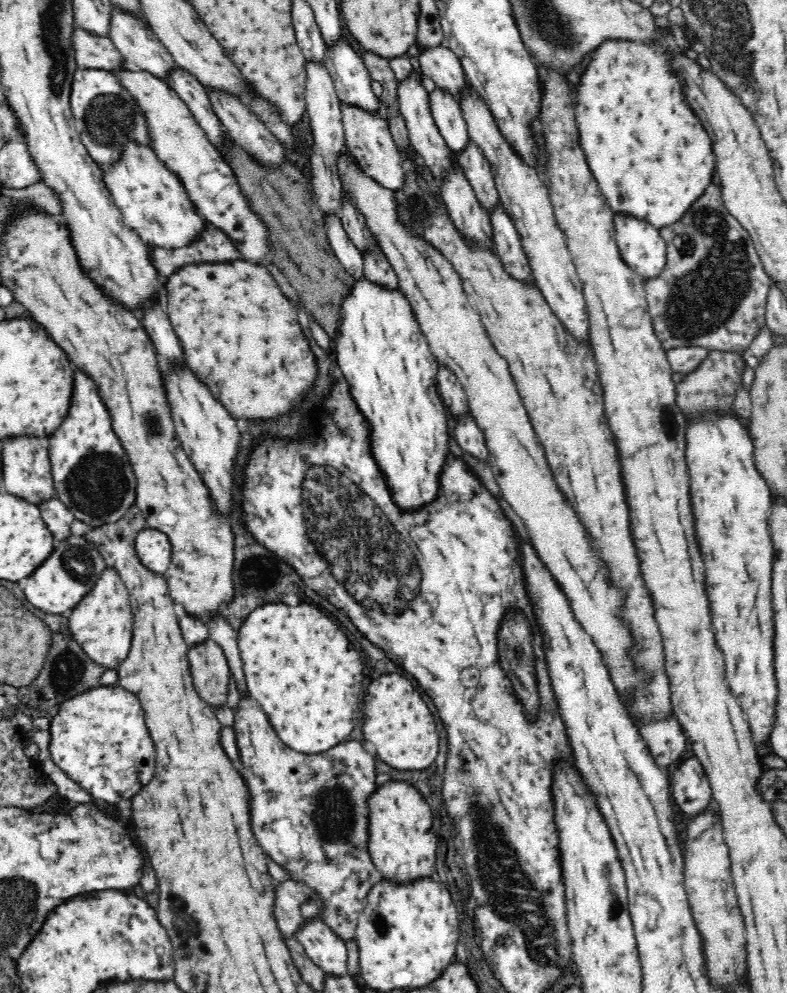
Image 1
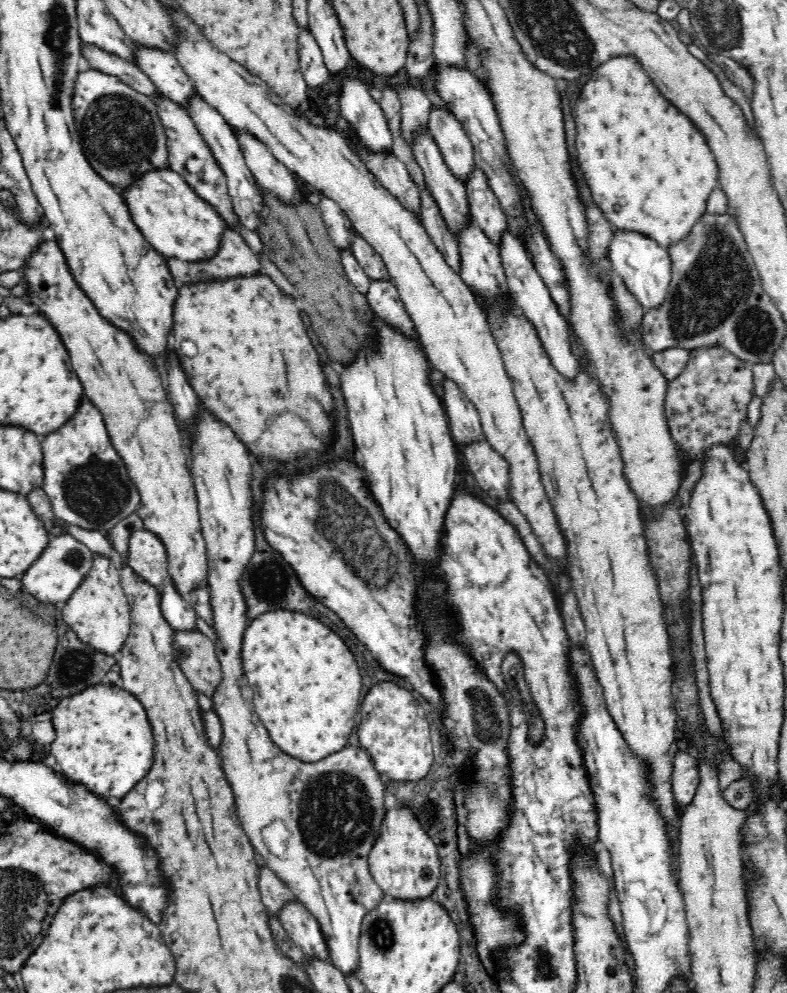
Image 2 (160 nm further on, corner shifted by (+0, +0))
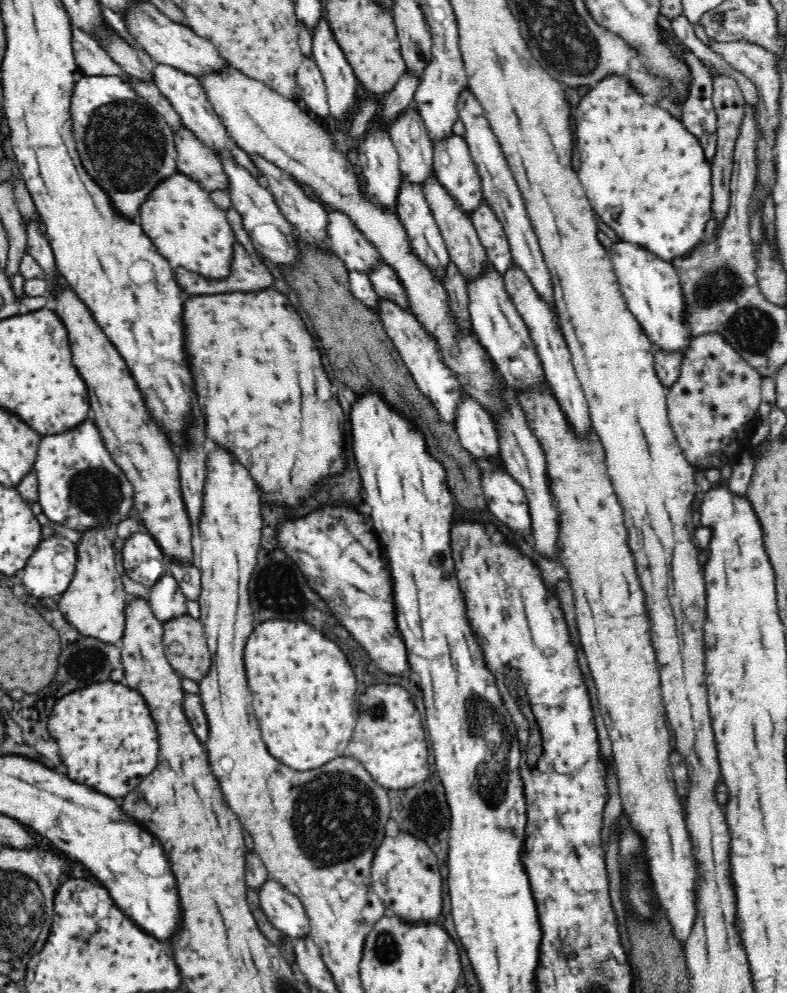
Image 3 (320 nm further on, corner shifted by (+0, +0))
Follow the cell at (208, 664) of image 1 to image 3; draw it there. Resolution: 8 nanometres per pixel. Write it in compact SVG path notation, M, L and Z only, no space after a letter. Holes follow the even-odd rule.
M189 614L164 623L164 652L184 678L200 683L210 674L212 657L203 624Z

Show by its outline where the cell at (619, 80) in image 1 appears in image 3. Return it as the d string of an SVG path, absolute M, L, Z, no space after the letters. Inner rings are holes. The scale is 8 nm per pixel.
M610 74L606 76L604 80L600 80L594 88L590 88L590 92L580 100L574 116L578 118L574 124L576 124L576 130L573 128L573 132L576 132L576 144L580 148L580 168L577 171L580 182L586 191L586 196L592 204L592 208L602 216L602 220L616 232L616 235L620 238L620 241L624 242L640 242L642 247L652 251L652 253L658 255L660 258L671 262L673 256L684 254L690 247L696 246L696 242L700 242L700 238L704 237L705 227L708 224L708 220L712 218L712 168L710 168L710 160L706 158L704 154L704 148L700 146L700 140L680 122L676 120L668 110L664 110L662 106L654 106L654 104L648 104L646 96L640 94L632 82L628 80L628 76L622 76L622 74Z

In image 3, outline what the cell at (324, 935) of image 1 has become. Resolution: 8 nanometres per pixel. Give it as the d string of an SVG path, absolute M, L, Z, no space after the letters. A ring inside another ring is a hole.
M269 879L258 892L266 918L291 940L310 937L310 919L302 901L279 882Z

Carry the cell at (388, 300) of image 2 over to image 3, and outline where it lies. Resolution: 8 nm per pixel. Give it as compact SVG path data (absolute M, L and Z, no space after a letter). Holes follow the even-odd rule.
M378 296L375 311L380 317L383 329L393 341L393 346L412 373L413 380L420 387L421 394L430 400L442 421L452 423L462 390L453 372L440 360L436 343L428 337L411 311L394 300Z

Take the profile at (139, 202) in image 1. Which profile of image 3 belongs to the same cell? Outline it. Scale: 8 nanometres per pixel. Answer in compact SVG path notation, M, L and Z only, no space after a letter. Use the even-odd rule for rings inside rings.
M174 173L162 179L152 194L145 196L140 204L140 223L143 232L153 242L156 250L167 258L175 270L184 267L206 278L218 280L230 272L232 243L236 241L234 230L210 195L185 174Z

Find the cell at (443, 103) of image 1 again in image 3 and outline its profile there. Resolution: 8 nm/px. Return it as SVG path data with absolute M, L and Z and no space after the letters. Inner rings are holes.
M452 132L447 137L433 140L433 170L438 175L440 183L457 200L457 204L472 216L472 212L476 210L476 206L480 206L480 202L484 198L481 191L480 177L464 137Z

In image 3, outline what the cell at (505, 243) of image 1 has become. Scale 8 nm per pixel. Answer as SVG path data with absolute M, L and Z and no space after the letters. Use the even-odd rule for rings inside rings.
M513 260L512 266L504 272L503 278L506 284L506 290L510 293L510 297L512 297L512 303L516 305L516 309L520 311L520 315L522 315L528 327L533 346L538 353L538 358L543 368L544 378L550 383L554 395L558 397L560 407L562 407L562 410L566 413L568 421L578 429L578 433L587 433L589 429L588 426L590 426L591 422L588 401L583 391L582 382L580 382L574 370L572 355L562 333L562 326L555 305L552 305L550 301L546 301L546 299L538 293L536 287L534 287L534 283L532 283L532 280L527 276L527 272L525 272L519 264L514 263Z

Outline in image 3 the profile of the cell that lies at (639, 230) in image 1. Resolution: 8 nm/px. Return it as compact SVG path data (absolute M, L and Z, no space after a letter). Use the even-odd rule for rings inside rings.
M616 242L608 248L620 292L628 309L640 321L644 333L658 349L682 350L688 348L688 337L683 322L683 298L678 274L671 262L660 258L636 242Z

